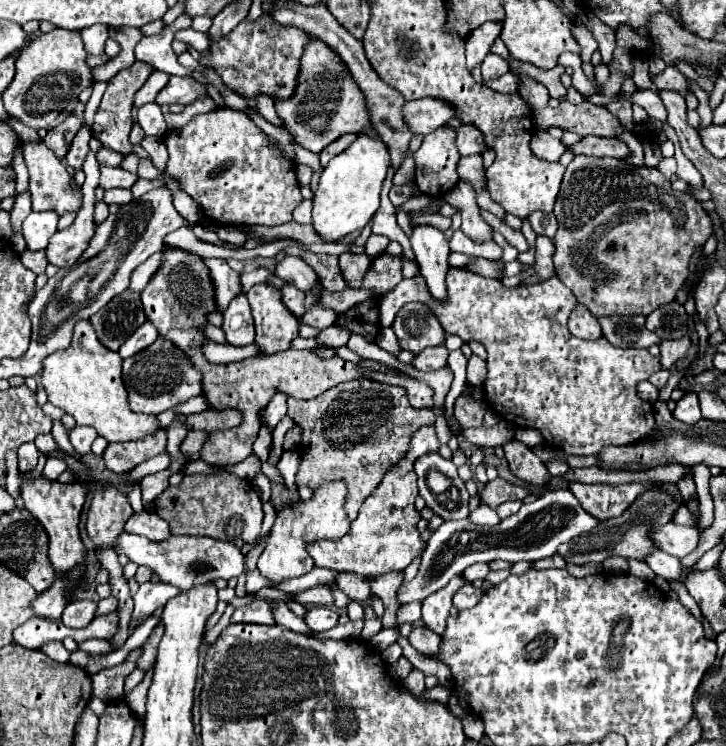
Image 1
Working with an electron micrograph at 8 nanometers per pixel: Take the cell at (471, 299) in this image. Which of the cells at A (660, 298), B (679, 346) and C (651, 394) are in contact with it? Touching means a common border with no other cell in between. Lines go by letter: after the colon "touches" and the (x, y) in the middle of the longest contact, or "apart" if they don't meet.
A: touches (567, 287)
B: touches (660, 362)
C: touches (638, 395)

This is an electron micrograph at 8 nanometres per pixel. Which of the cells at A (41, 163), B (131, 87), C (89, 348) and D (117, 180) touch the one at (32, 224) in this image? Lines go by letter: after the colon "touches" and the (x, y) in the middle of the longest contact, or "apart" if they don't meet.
A: touches (47, 210)
B: apart
C: apart
D: apart

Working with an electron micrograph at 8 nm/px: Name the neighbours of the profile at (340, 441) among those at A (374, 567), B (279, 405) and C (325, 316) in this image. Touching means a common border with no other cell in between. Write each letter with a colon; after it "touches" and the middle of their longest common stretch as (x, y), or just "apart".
A: touches (389, 469)
B: touches (287, 405)
C: apart

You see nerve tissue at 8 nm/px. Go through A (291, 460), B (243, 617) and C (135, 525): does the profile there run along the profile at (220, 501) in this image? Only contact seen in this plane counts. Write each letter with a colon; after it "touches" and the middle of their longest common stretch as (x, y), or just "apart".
A: apart
B: apart
C: touches (165, 521)

